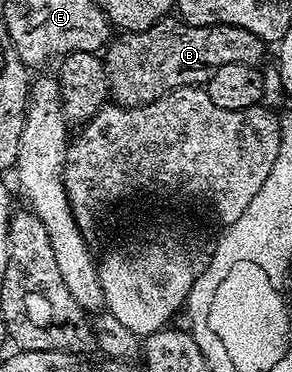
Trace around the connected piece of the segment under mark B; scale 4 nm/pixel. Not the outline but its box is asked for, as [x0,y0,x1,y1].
[103,19,266,107]

